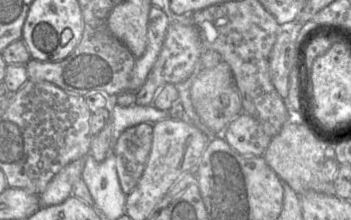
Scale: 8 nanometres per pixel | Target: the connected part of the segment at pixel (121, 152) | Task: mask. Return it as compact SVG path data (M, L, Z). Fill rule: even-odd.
M141 123L128 128L115 144L116 170L126 195L136 188L145 170L152 149L153 125Z

